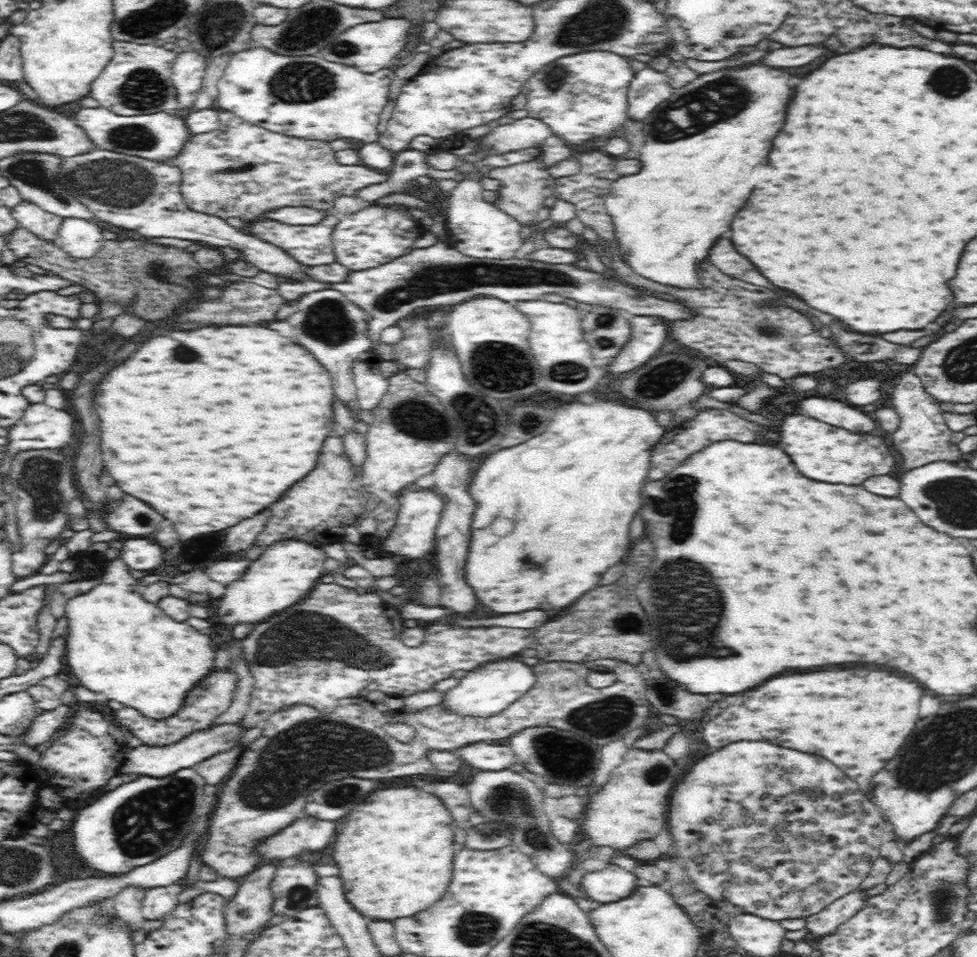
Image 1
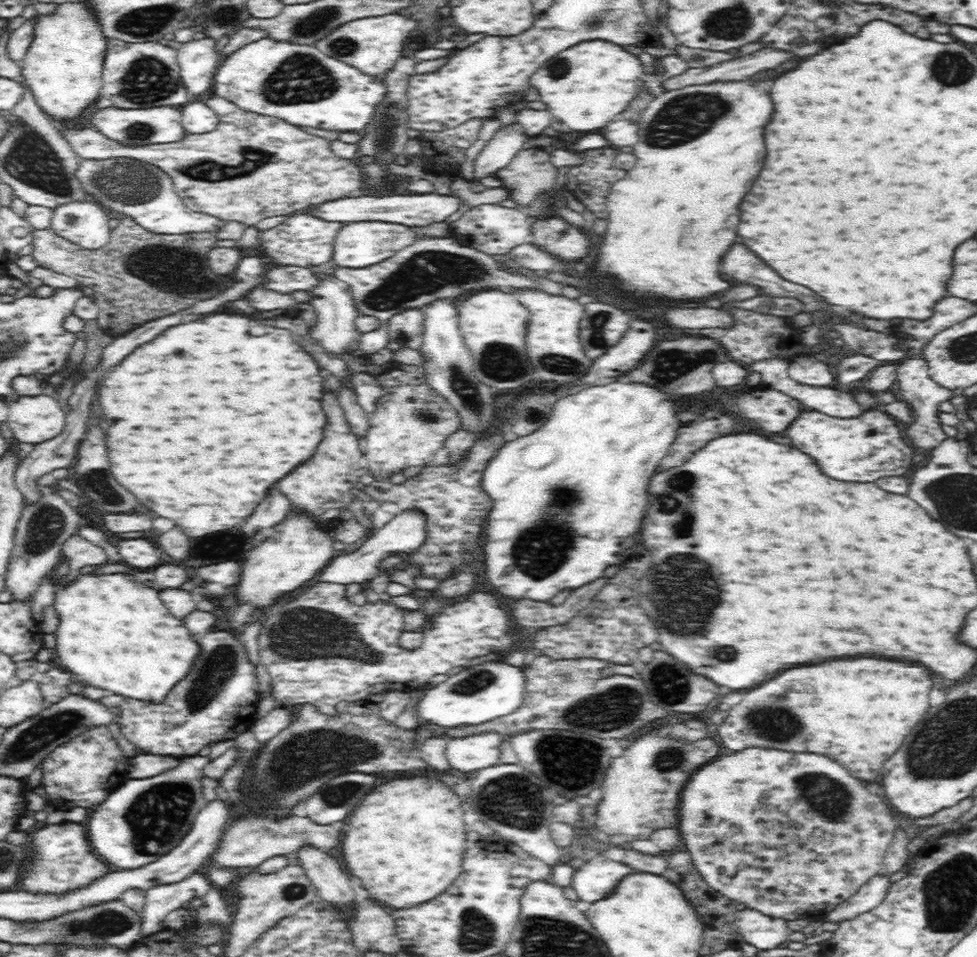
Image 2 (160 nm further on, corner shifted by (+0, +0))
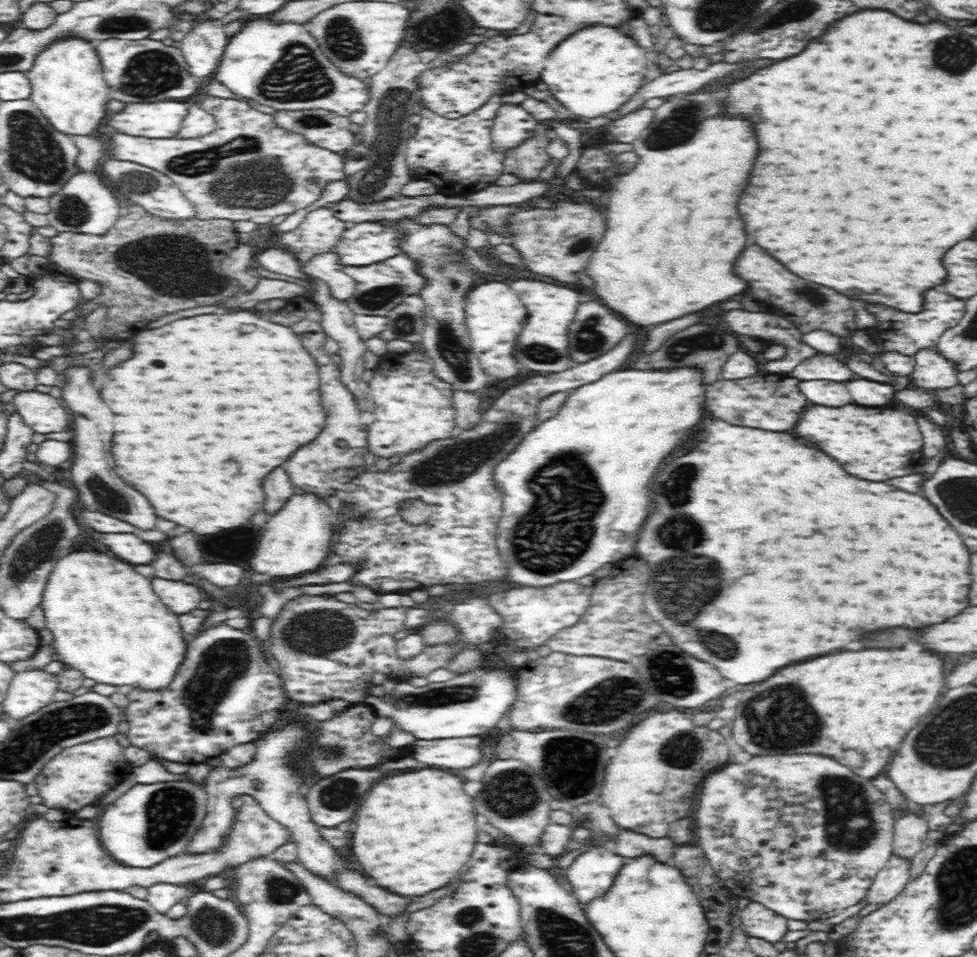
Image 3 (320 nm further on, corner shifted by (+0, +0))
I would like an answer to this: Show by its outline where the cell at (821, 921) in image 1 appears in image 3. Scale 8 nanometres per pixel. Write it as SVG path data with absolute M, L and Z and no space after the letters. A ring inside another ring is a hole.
M892 856L888 859L868 887L868 892L861 897L864 904L886 904L890 902L910 879L910 861Z

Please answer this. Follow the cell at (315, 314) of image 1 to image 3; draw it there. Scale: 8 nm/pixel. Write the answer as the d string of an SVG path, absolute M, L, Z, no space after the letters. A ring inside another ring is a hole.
M332 253L314 256L302 265L304 275L322 280L329 288L330 296L338 302L347 302L356 294L356 281L344 274L345 266L340 262L339 256Z

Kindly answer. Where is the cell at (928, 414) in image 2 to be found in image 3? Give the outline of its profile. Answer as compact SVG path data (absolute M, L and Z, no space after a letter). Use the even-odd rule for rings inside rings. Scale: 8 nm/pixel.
M935 348L918 351L914 356L914 370L910 382L922 391L947 391L958 383L957 372L944 360Z

